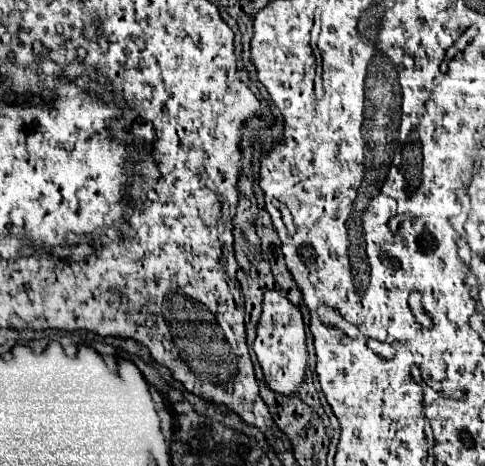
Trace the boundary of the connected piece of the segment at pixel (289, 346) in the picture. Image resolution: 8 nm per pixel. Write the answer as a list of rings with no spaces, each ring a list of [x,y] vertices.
[[[268,290],[264,294],[258,336],[256,336],[252,348],[264,370],[264,378],[266,378],[268,386],[286,396],[294,394],[298,384],[304,380],[304,374],[306,374],[304,370],[306,370],[306,362],[308,362],[304,320],[302,320],[302,312],[276,290]]]

